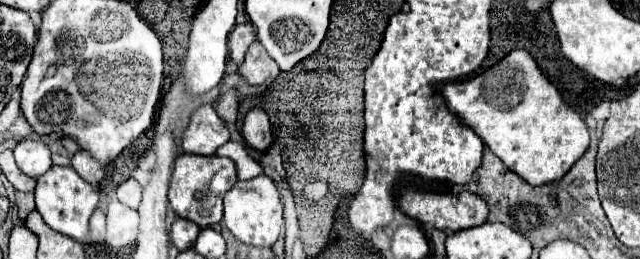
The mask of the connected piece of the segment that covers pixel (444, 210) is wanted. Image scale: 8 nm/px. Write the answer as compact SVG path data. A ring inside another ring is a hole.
M413 185L405 187L401 191L399 209L405 215L409 215L411 219L415 219L419 223L431 223L435 229L441 229L445 233L455 233L459 229L469 229L469 227L475 227L475 225L483 225L487 221L487 213L489 213L487 203L479 195L473 195L469 191L461 191L459 195L431 193L431 191L413 187Z

